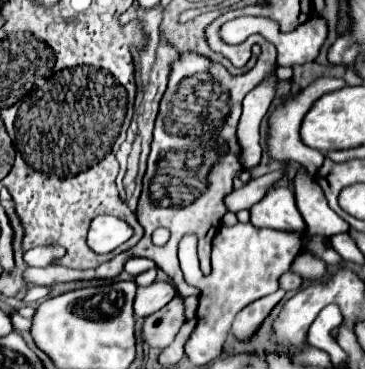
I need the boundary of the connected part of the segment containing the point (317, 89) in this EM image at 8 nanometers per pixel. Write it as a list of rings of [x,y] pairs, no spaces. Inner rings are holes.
[[[321,77],[317,79],[315,83],[311,83],[305,91],[301,91],[299,95],[295,97],[289,97],[285,101],[281,101],[277,105],[277,109],[271,113],[269,117],[269,139],[267,139],[267,145],[269,145],[269,153],[277,159],[277,161],[285,161],[285,159],[291,159],[291,161],[297,161],[301,165],[307,165],[309,163],[309,173],[317,173],[319,167],[323,165],[323,153],[321,151],[315,151],[311,147],[307,147],[301,139],[299,139],[299,127],[301,127],[301,121],[303,121],[303,115],[309,111],[309,107],[313,105],[315,99],[319,99],[321,95],[325,93],[331,93],[335,89],[343,89],[347,83],[343,79],[335,79],[335,77]]]

